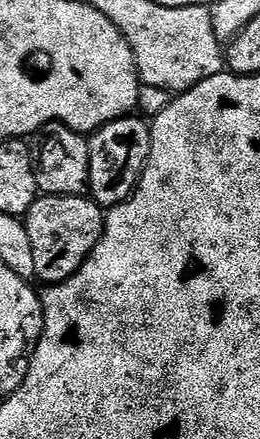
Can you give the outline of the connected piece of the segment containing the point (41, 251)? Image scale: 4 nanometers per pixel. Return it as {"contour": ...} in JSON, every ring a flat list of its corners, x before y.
{"contour":[[89,195,44,196,26,211,24,223,28,230,28,242,32,242,32,262,36,262,36,277,43,285,59,284,92,254,106,228,106,217,102,209]]}

